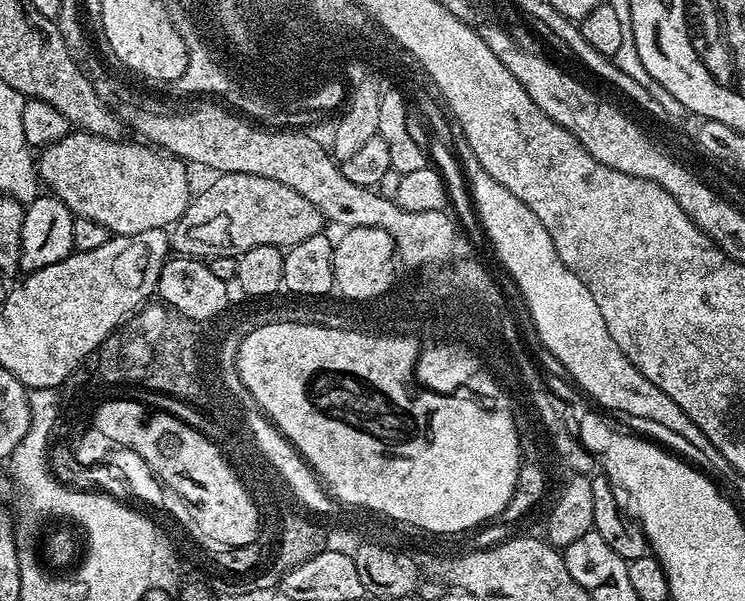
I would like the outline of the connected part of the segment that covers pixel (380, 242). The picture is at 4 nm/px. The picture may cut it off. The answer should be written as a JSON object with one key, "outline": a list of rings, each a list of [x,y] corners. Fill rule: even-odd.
{"outline":[[[349,228],[339,234],[340,241],[337,239],[332,249],[332,282],[335,291],[340,291],[348,300],[372,300],[375,296],[382,295],[391,286],[392,279],[396,276],[396,268],[398,269],[398,253],[390,234],[386,234],[386,230],[381,228]]]}

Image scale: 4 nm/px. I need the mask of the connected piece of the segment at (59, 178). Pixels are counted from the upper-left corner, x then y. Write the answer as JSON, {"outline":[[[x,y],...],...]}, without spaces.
{"outline":[[[69,131],[39,153],[39,179],[73,214],[102,222],[109,233],[133,236],[142,234],[142,230],[167,229],[188,208],[189,169],[185,161],[139,143],[127,144],[124,138]]]}

